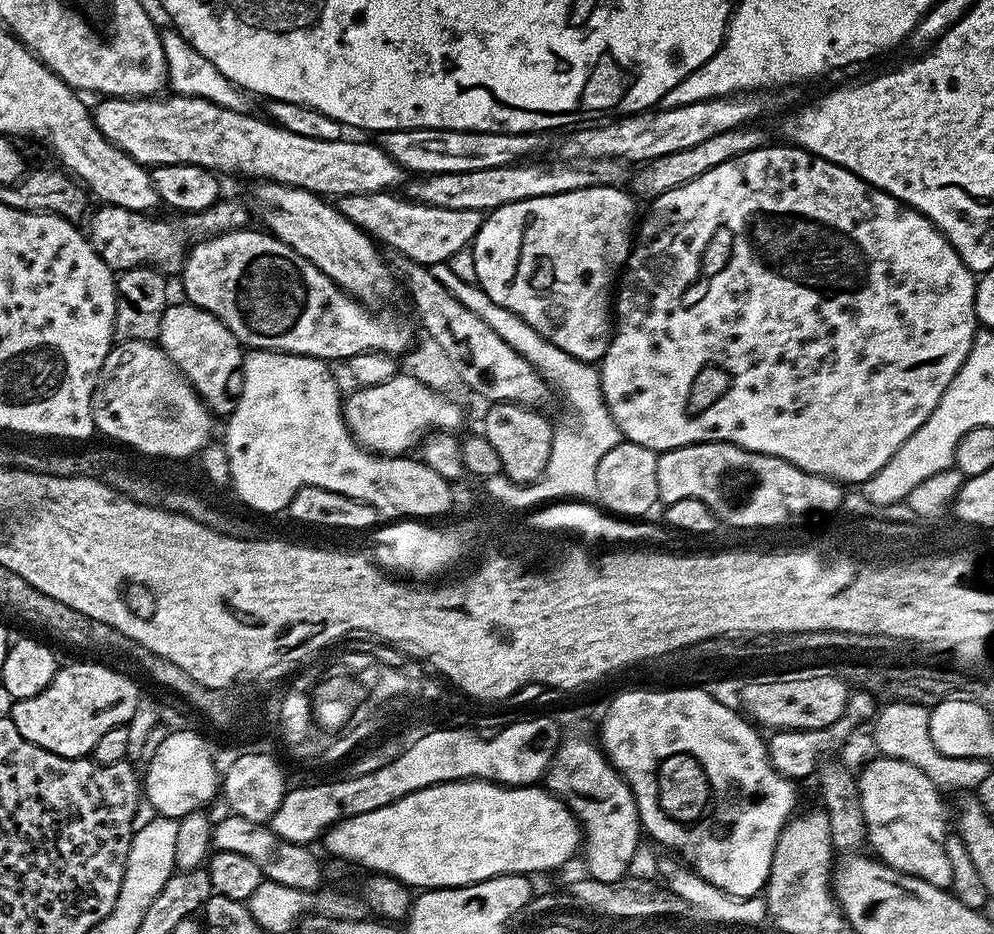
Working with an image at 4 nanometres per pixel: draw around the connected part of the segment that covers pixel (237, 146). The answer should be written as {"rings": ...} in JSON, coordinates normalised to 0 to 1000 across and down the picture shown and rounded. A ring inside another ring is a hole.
{"rings":[[[169,101],[166,107],[162,105],[105,105],[100,109],[101,112],[95,116],[95,127],[97,138],[103,142],[108,150],[115,156],[123,160],[128,167],[135,169],[140,176],[148,178],[150,181],[160,180],[167,176],[193,176],[197,180],[208,180],[210,184],[226,186],[225,184],[242,184],[245,188],[259,188],[257,192],[262,195],[273,195],[275,197],[290,197],[293,201],[303,201],[309,206],[316,206],[319,210],[327,212],[341,212],[348,208],[372,208],[373,206],[388,206],[398,203],[407,196],[408,185],[405,180],[396,173],[396,169],[387,166],[379,153],[365,154],[362,150],[349,150],[343,148],[340,150],[325,150],[324,148],[304,148],[304,143],[296,143],[292,139],[282,136],[277,131],[271,131],[269,127],[261,128],[257,122],[248,120],[236,120],[235,118],[224,116],[213,108],[207,108],[202,104],[181,103]]]}

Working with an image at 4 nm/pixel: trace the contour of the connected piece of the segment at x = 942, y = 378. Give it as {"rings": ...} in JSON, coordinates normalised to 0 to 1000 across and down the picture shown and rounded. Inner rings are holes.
{"rings":[[[785,153],[786,155],[779,154],[763,161],[755,161],[755,165],[746,165],[734,173],[726,173],[726,178],[718,178],[718,182],[710,182],[710,186],[706,186],[706,191],[698,191],[698,195],[690,195],[690,199],[670,203],[670,208],[659,211],[653,217],[656,219],[653,221],[652,228],[649,231],[647,228],[646,234],[643,237],[636,270],[632,273],[632,282],[628,284],[626,294],[623,297],[623,307],[618,313],[618,354],[608,384],[602,390],[608,429],[618,448],[618,452],[624,457],[625,468],[633,475],[650,478],[661,486],[695,475],[713,473],[740,475],[756,484],[766,484],[767,486],[775,486],[779,490],[787,490],[791,495],[803,499],[809,505],[830,510],[832,514],[840,514],[846,520],[854,520],[853,518],[868,520],[875,511],[883,507],[883,503],[887,503],[887,499],[891,499],[891,495],[895,495],[899,482],[903,482],[903,478],[907,478],[907,473],[911,473],[911,469],[915,469],[915,465],[920,465],[920,460],[924,460],[924,456],[928,456],[928,452],[932,452],[932,448],[936,448],[936,443],[940,439],[940,435],[944,435],[952,413],[956,413],[960,400],[964,400],[984,354],[982,342],[984,300],[980,292],[970,284],[968,276],[960,268],[960,263],[956,263],[953,255],[926,227],[906,218],[905,215],[895,208],[891,208],[887,202],[863,191],[863,186],[859,186],[831,169],[820,167],[819,164],[812,163],[809,158],[790,156],[788,153]]]}

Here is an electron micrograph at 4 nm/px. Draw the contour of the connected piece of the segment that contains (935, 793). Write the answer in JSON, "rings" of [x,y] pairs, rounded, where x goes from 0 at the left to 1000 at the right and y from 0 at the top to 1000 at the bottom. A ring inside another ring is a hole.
{"rings":[[[889,808],[880,813],[863,827],[876,911],[899,931],[928,940],[936,949],[957,952],[956,919],[952,919],[950,905],[956,894],[956,882],[950,879],[947,845],[915,816]]]}

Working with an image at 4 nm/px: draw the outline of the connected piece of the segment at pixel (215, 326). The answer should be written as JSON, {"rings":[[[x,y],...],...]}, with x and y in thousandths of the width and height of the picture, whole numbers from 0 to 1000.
{"rings":[[[188,323],[170,324],[163,336],[159,372],[169,380],[169,387],[189,406],[189,411],[201,423],[201,429],[209,436],[210,441],[222,448],[232,445],[241,428],[247,377],[239,362],[227,353],[218,338]]]}

